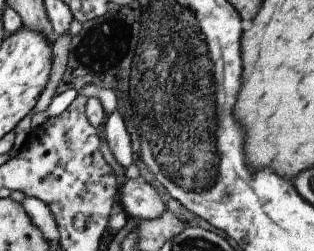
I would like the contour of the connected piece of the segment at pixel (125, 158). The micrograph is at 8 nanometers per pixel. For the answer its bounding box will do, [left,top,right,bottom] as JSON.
[104,109,133,169]

